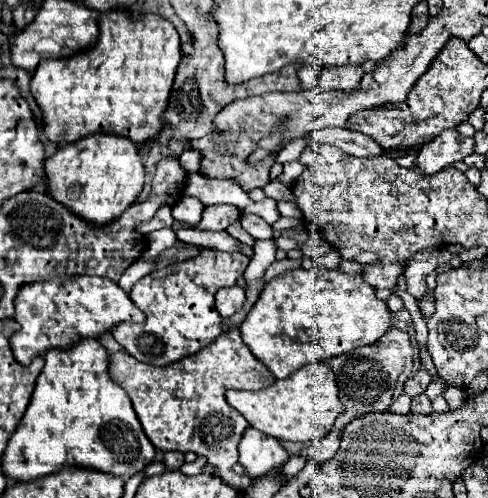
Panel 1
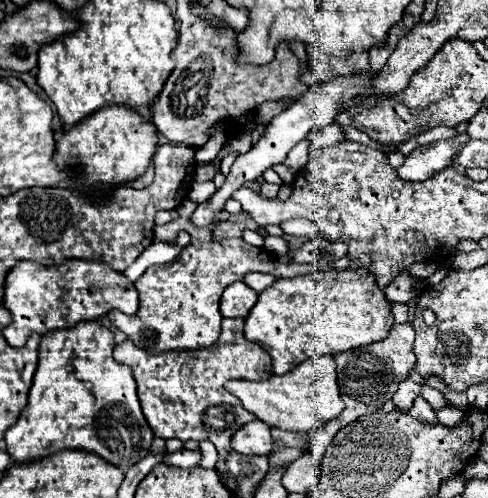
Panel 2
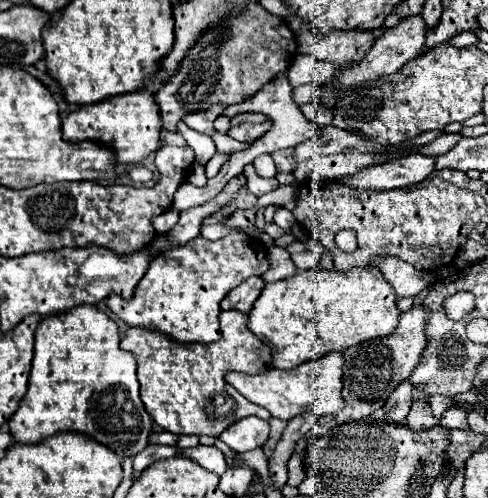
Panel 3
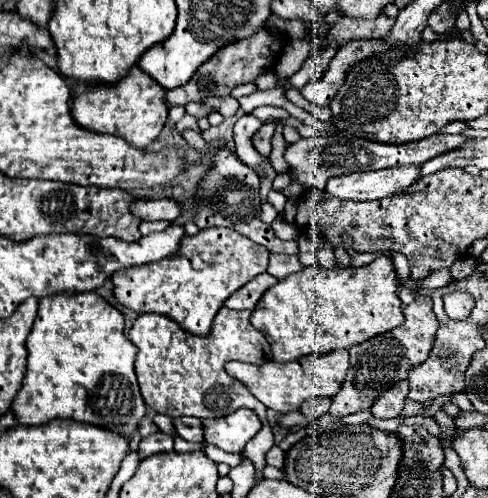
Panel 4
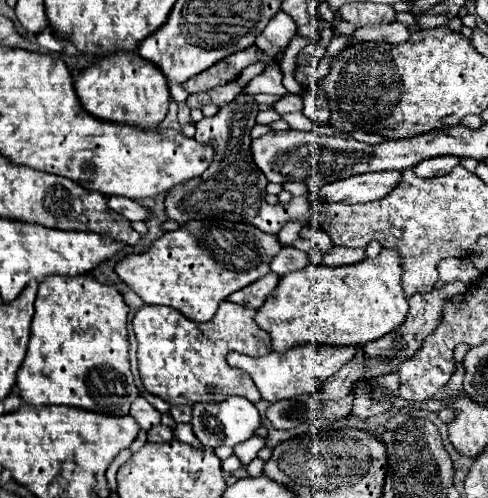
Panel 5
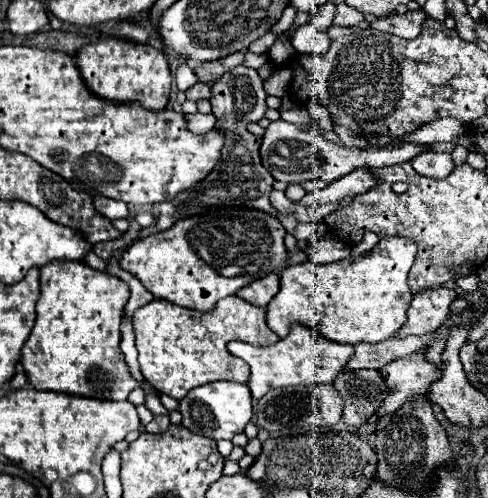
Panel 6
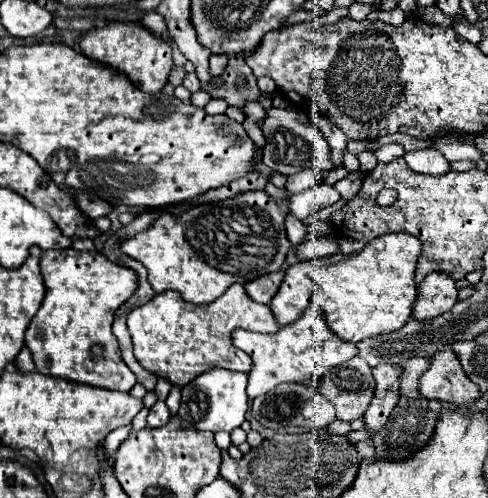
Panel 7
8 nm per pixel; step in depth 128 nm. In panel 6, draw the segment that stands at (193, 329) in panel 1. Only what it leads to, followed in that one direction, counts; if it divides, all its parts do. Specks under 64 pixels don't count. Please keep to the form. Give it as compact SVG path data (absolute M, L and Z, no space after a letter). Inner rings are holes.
M228 208L220 216L200 214L178 220L172 228L134 242L122 254L120 266L136 274L156 298L208 312L220 298L236 294L270 272L280 272L288 262L284 236L284 226L272 214L254 208Z

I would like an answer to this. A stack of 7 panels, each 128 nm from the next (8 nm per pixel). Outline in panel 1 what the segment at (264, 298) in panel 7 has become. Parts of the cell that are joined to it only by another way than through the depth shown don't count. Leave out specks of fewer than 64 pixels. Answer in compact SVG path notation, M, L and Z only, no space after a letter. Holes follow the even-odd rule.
M238 284L230 288L220 288L220 292L216 292L216 310L222 314L224 320L240 312L244 302L246 302L246 294L244 288L240 288Z

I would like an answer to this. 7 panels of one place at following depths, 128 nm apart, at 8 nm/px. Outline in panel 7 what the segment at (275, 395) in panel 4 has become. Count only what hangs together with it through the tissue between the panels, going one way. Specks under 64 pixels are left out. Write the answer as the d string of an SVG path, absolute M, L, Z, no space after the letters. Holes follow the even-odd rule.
M310 306L296 322L282 326L274 334L260 334L236 328L232 332L232 340L236 346L250 354L252 370L248 372L248 398L254 400L276 388L282 382L308 382L318 380L330 368L344 364L352 356L356 356L356 344L340 340L326 324L324 312L318 306Z

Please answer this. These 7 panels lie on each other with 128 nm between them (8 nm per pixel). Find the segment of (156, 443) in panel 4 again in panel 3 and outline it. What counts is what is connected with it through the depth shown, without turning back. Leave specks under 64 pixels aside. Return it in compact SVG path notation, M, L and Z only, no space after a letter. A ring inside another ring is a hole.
M148 444L140 454L134 456L134 478L140 476L140 472L150 466L152 462L160 458L170 458L176 454L174 446L160 446L160 444Z

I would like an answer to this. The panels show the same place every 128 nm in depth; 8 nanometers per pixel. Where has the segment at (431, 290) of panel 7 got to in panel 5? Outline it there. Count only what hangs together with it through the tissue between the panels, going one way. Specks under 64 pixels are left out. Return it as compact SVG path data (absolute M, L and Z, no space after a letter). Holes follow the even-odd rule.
M450 282L450 284L444 284L440 288L434 288L432 292L426 292L426 294L420 294L420 296L412 296L408 302L410 302L410 312L406 316L406 322L396 328L392 334L380 338L380 340L374 340L374 342L368 342L364 344L364 350L368 352L368 356L372 356L372 368L368 368L368 372L362 376L362 378L376 378L376 376L382 376L382 374L388 374L388 372L396 372L400 360L406 360L408 356L414 356L418 350L420 350L420 344L424 342L424 338L428 334L432 334L436 330L436 326L442 322L442 310L444 310L444 302L466 290L466 284L462 282Z

